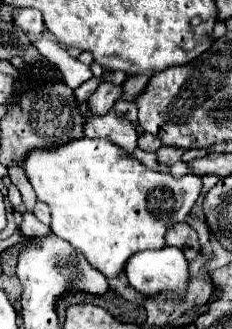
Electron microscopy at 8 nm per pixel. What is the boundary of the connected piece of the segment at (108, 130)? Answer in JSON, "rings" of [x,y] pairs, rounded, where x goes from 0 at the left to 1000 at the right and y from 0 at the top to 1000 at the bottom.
{"rings":[[[487,337],[444,356],[384,356],[366,368],[366,410],[470,422],[547,465],[573,465],[591,453],[591,398],[556,368],[496,356]]]}

